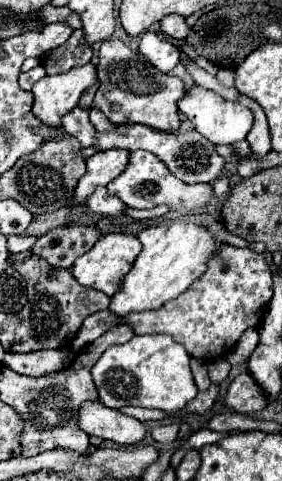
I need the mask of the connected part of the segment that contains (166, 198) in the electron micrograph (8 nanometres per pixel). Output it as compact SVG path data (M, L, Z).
M132 150L128 158L128 166L120 176L116 176L108 186L108 194L116 194L126 206L132 208L156 208L160 204L166 204L172 208L172 212L186 212L186 214L202 214L212 198L212 186L210 184L184 184L176 176L170 174L170 170L156 160L154 154L146 150Z

